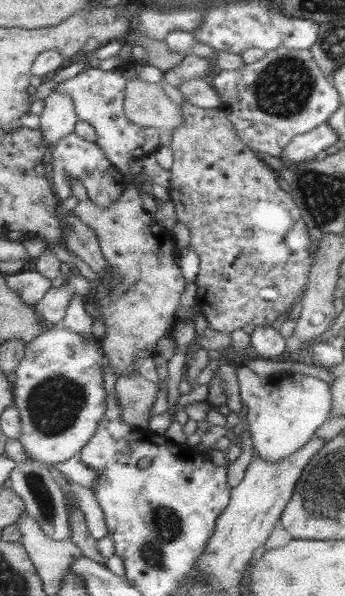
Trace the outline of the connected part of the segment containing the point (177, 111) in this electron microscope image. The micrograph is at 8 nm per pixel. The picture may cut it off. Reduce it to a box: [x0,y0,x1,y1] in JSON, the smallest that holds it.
[125,79,183,132]

